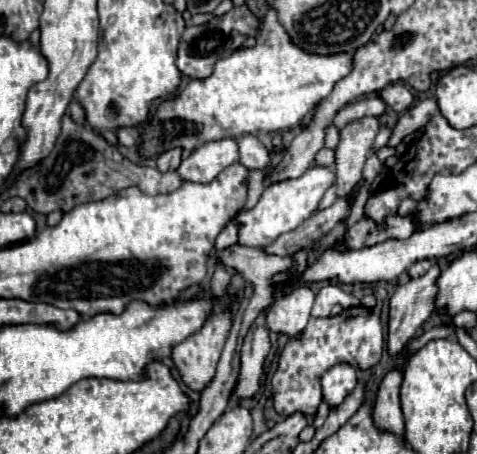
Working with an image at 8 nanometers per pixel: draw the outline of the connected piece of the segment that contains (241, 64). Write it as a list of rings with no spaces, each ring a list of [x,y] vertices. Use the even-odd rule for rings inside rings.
[[[276,16],[264,20],[264,28],[258,34],[258,42],[254,48],[242,48],[232,52],[226,58],[220,58],[214,66],[214,72],[204,80],[190,80],[188,86],[176,98],[164,100],[156,112],[138,126],[140,142],[138,154],[142,160],[156,160],[162,152],[172,148],[182,148],[192,152],[210,140],[220,138],[240,138],[244,134],[254,134],[260,130],[274,132],[274,130],[288,130],[296,126],[306,114],[312,112],[318,100],[326,98],[334,84],[344,78],[352,70],[352,58],[346,54],[332,54],[332,56],[316,56],[304,54],[304,50],[296,50],[292,42],[288,42],[288,34],[278,24]]]

